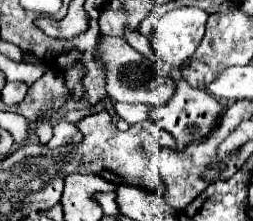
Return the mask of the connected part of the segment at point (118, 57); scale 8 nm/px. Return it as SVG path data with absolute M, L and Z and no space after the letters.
M102 35L98 41L98 51L94 59L102 65L106 73L106 93L114 103L144 103L144 105L166 105L174 93L174 81L168 75L158 73L152 63L132 49L124 37Z

